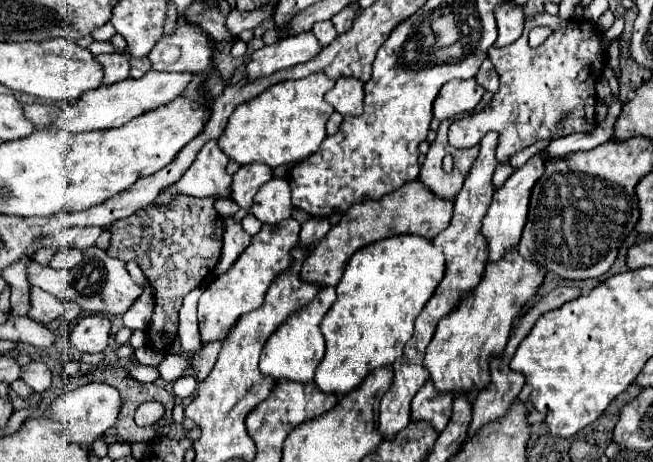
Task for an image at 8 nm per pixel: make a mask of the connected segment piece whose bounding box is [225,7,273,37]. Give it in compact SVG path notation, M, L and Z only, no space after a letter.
M263 7L263 11L245 11L245 13L241 13L241 11L237 11L237 9L233 9L229 15L227 15L227 21L225 21L225 27L227 27L227 31L231 33L231 35L239 35L241 31L245 31L245 29L255 29L263 19L267 19L269 15L273 13L273 7Z

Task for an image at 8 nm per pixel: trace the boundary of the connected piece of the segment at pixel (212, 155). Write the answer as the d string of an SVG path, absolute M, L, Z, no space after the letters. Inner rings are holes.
M217 141L205 143L199 151L195 163L187 169L187 173L161 191L153 201L157 207L169 205L175 195L207 195L215 199L231 199L231 175L225 171L229 157L217 147Z

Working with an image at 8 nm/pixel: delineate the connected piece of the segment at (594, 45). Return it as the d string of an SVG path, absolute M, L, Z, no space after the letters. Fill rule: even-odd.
M537 13L525 21L523 35L507 47L491 47L489 61L499 73L499 91L477 113L467 115L449 127L449 145L467 149L479 145L489 131L499 133L495 149L497 161L505 163L517 151L541 139L557 139L557 135L587 133L595 129L595 83L605 69L603 31L587 19L561 19L549 13ZM549 25L553 35L539 47L529 47L527 35L533 27Z

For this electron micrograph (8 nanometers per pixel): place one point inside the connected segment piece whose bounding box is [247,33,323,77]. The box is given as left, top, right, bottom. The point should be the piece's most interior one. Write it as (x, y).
(299, 49)

